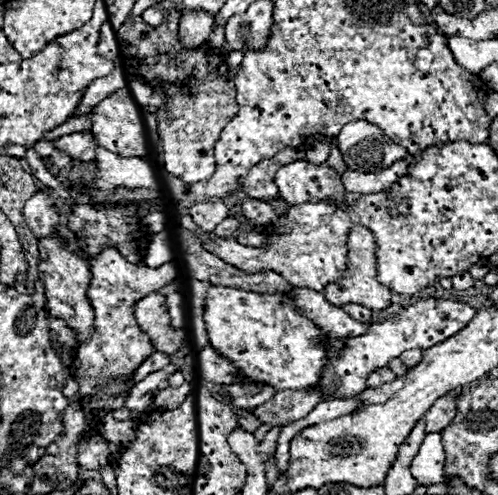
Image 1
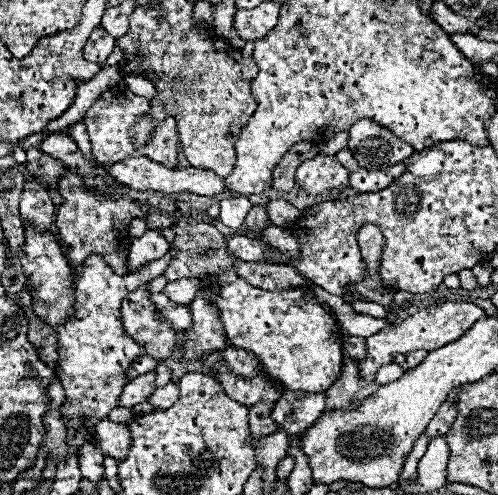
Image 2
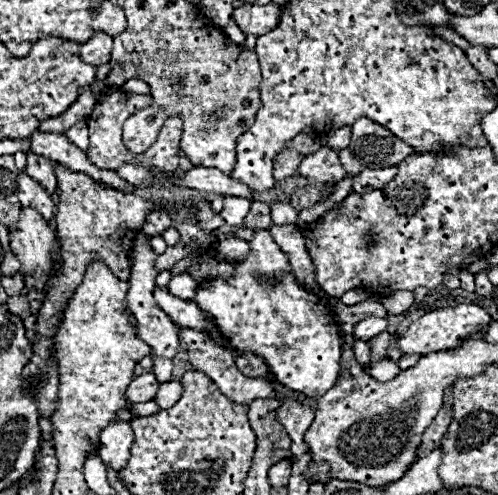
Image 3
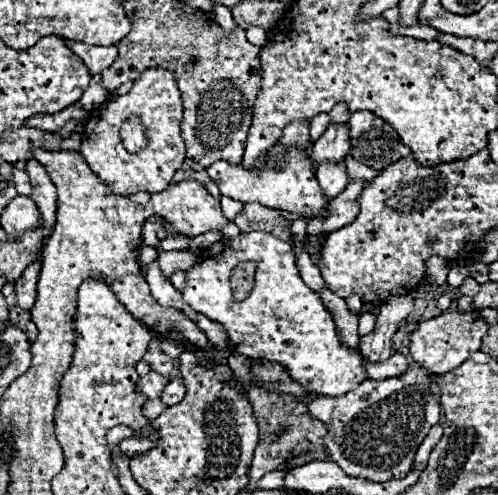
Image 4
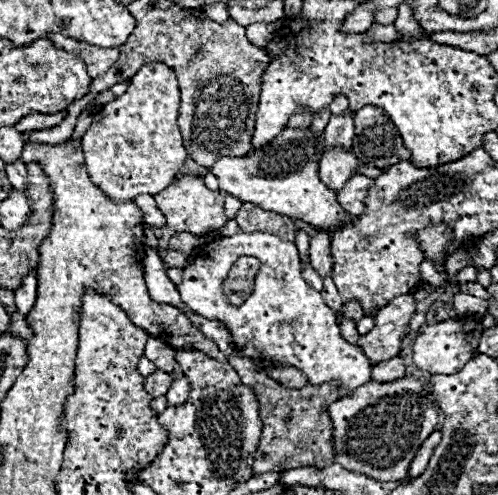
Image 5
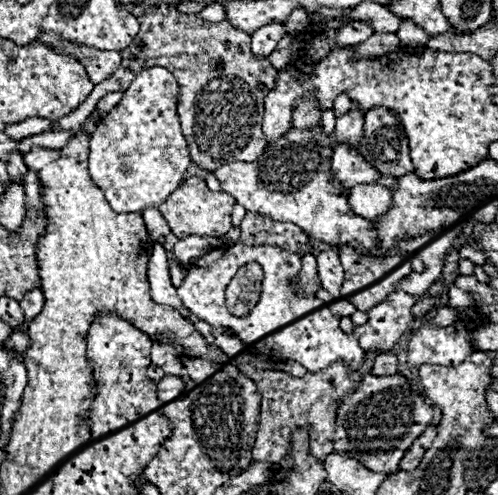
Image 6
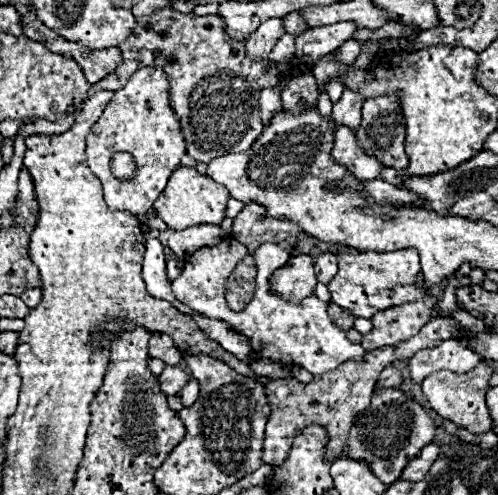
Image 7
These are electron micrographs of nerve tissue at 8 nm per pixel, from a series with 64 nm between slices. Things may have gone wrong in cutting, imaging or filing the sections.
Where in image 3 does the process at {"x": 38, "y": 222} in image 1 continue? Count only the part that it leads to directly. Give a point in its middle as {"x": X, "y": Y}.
{"x": 33, "y": 196}

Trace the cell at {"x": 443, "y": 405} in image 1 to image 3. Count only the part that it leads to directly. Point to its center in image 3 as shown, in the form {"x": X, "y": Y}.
{"x": 433, "y": 436}

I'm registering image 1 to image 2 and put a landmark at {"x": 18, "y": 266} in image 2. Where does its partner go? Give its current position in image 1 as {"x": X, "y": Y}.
{"x": 30, "y": 265}

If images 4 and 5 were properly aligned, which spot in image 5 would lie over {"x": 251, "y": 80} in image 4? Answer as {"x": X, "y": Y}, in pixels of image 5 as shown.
{"x": 251, "y": 80}

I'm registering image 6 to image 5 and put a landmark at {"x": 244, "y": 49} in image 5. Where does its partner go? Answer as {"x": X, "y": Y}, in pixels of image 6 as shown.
{"x": 247, "y": 54}

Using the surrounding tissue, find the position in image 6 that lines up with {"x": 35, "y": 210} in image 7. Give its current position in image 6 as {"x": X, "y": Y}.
{"x": 39, "y": 216}

